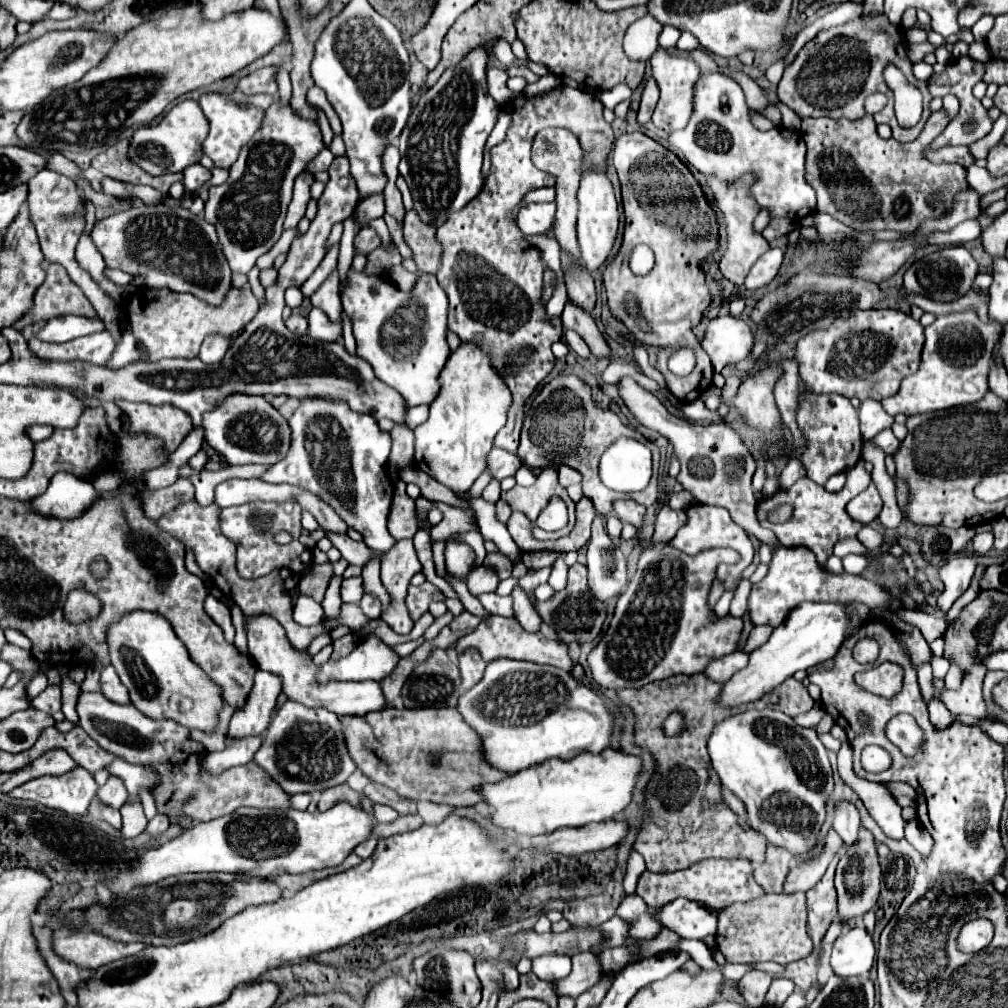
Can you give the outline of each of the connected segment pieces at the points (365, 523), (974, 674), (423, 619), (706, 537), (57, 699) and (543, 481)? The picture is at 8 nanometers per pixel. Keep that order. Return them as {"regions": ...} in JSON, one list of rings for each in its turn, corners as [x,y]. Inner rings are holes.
{"regions":[[[[304,398],[290,418],[292,442],[286,458],[274,464],[262,480],[286,482],[322,496],[334,506],[342,520],[356,528],[368,548],[386,552],[395,540],[388,534],[386,522],[392,504],[392,482],[388,476],[390,434],[382,432],[372,416],[352,412],[348,404]]],[[[978,664],[976,668],[972,668],[966,676],[966,680],[962,682],[962,686],[958,690],[952,692],[944,692],[942,700],[948,706],[948,710],[952,714],[970,714],[974,718],[988,718],[986,716],[986,706],[982,702],[982,680],[986,674],[986,666]]],[[[424,612],[424,614],[414,622],[412,632],[410,632],[410,634],[406,634],[406,642],[408,642],[408,640],[416,640],[416,638],[420,638],[432,622],[434,622],[434,616],[432,616],[430,612]]],[[[718,506],[690,508],[686,514],[688,514],[688,524],[678,530],[678,534],[670,540],[670,544],[674,544],[674,548],[678,548],[686,554],[698,554],[698,552],[710,550],[710,548],[734,548],[742,556],[742,564],[736,564],[736,566],[720,564],[716,568],[716,576],[720,580],[726,580],[726,588],[730,588],[734,584],[734,580],[738,578],[738,574],[744,568],[748,568],[752,564],[752,558],[754,558],[754,546],[746,534],[746,530],[740,528],[738,524],[734,524],[734,520],[730,516],[722,516],[722,508],[718,508]]],[[[60,685],[48,686],[42,694],[38,694],[34,700],[32,700],[32,706],[36,710],[42,710],[42,712],[48,712],[48,714],[54,714],[62,708],[62,694]]],[[[552,466],[544,468],[538,474],[538,480],[536,480],[534,486],[530,486],[530,488],[514,486],[512,490],[502,492],[500,498],[504,502],[508,502],[512,510],[524,512],[532,520],[538,518],[538,514],[548,506],[548,502],[552,498],[562,498],[566,502],[566,506],[568,506],[568,526],[562,528],[560,532],[546,532],[542,528],[534,528],[534,536],[536,538],[562,538],[562,536],[570,534],[570,530],[574,528],[574,502],[568,498],[566,490],[560,486],[558,472]]]]}

